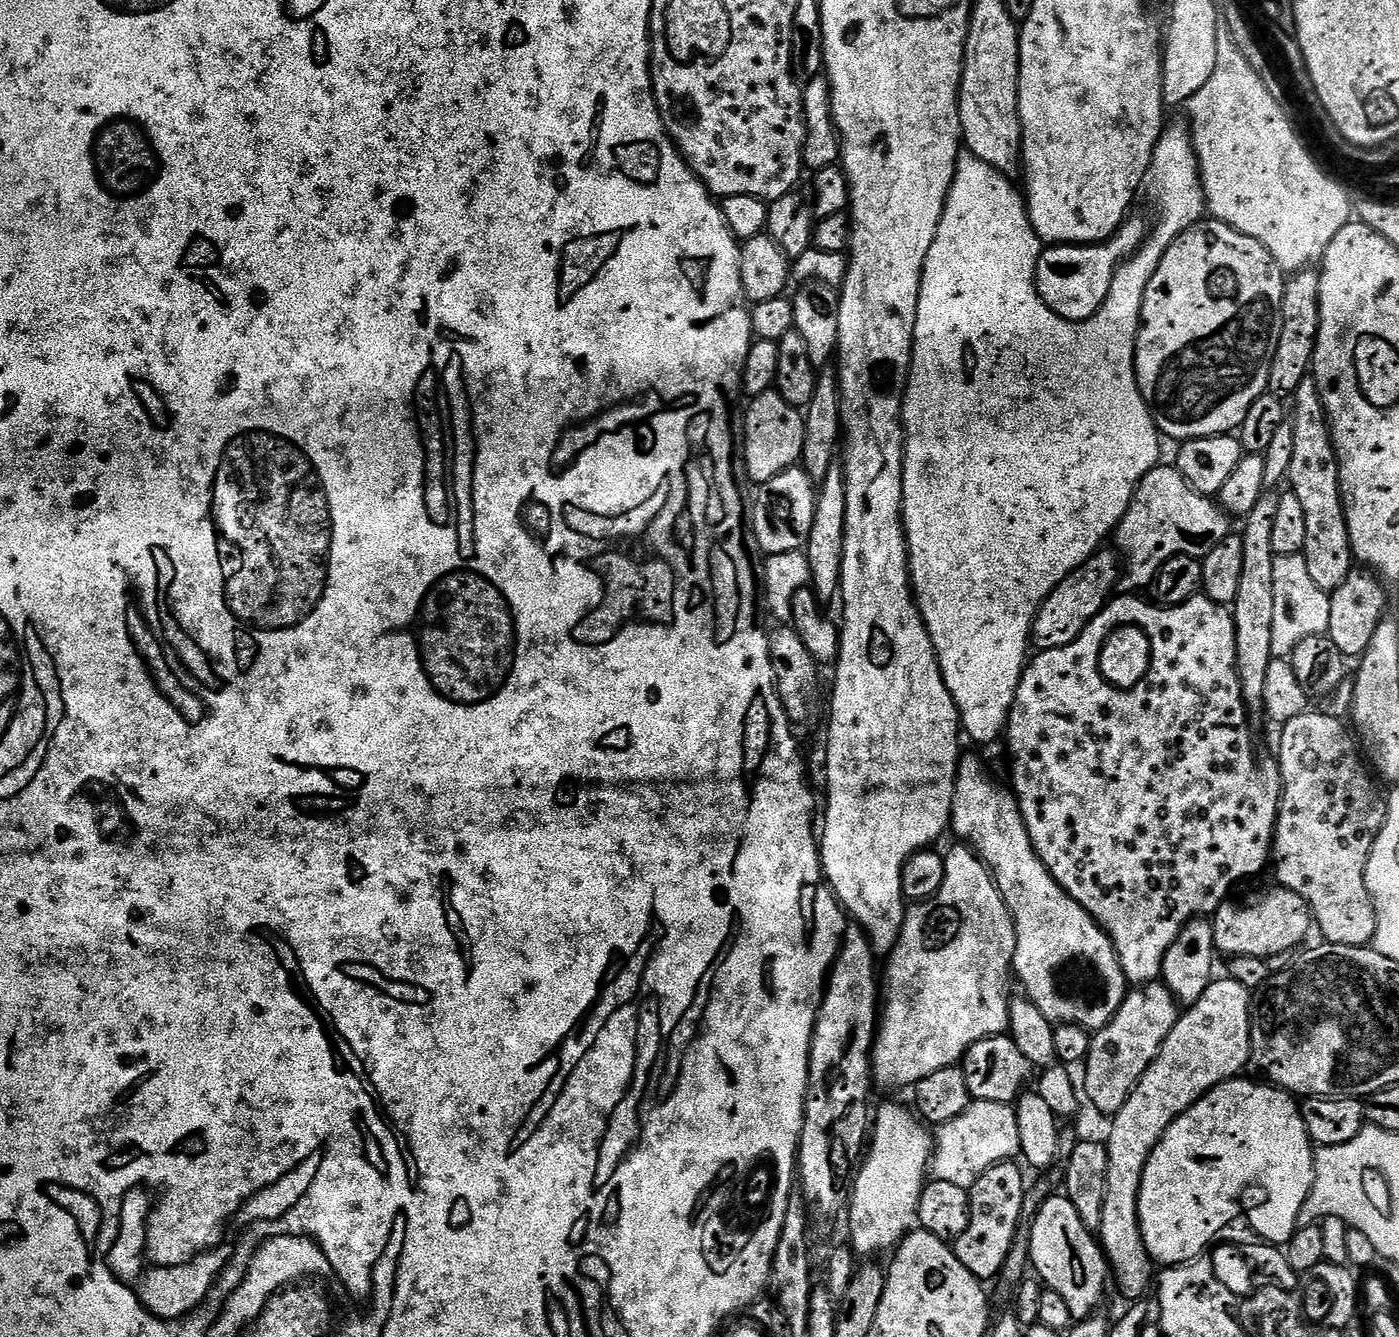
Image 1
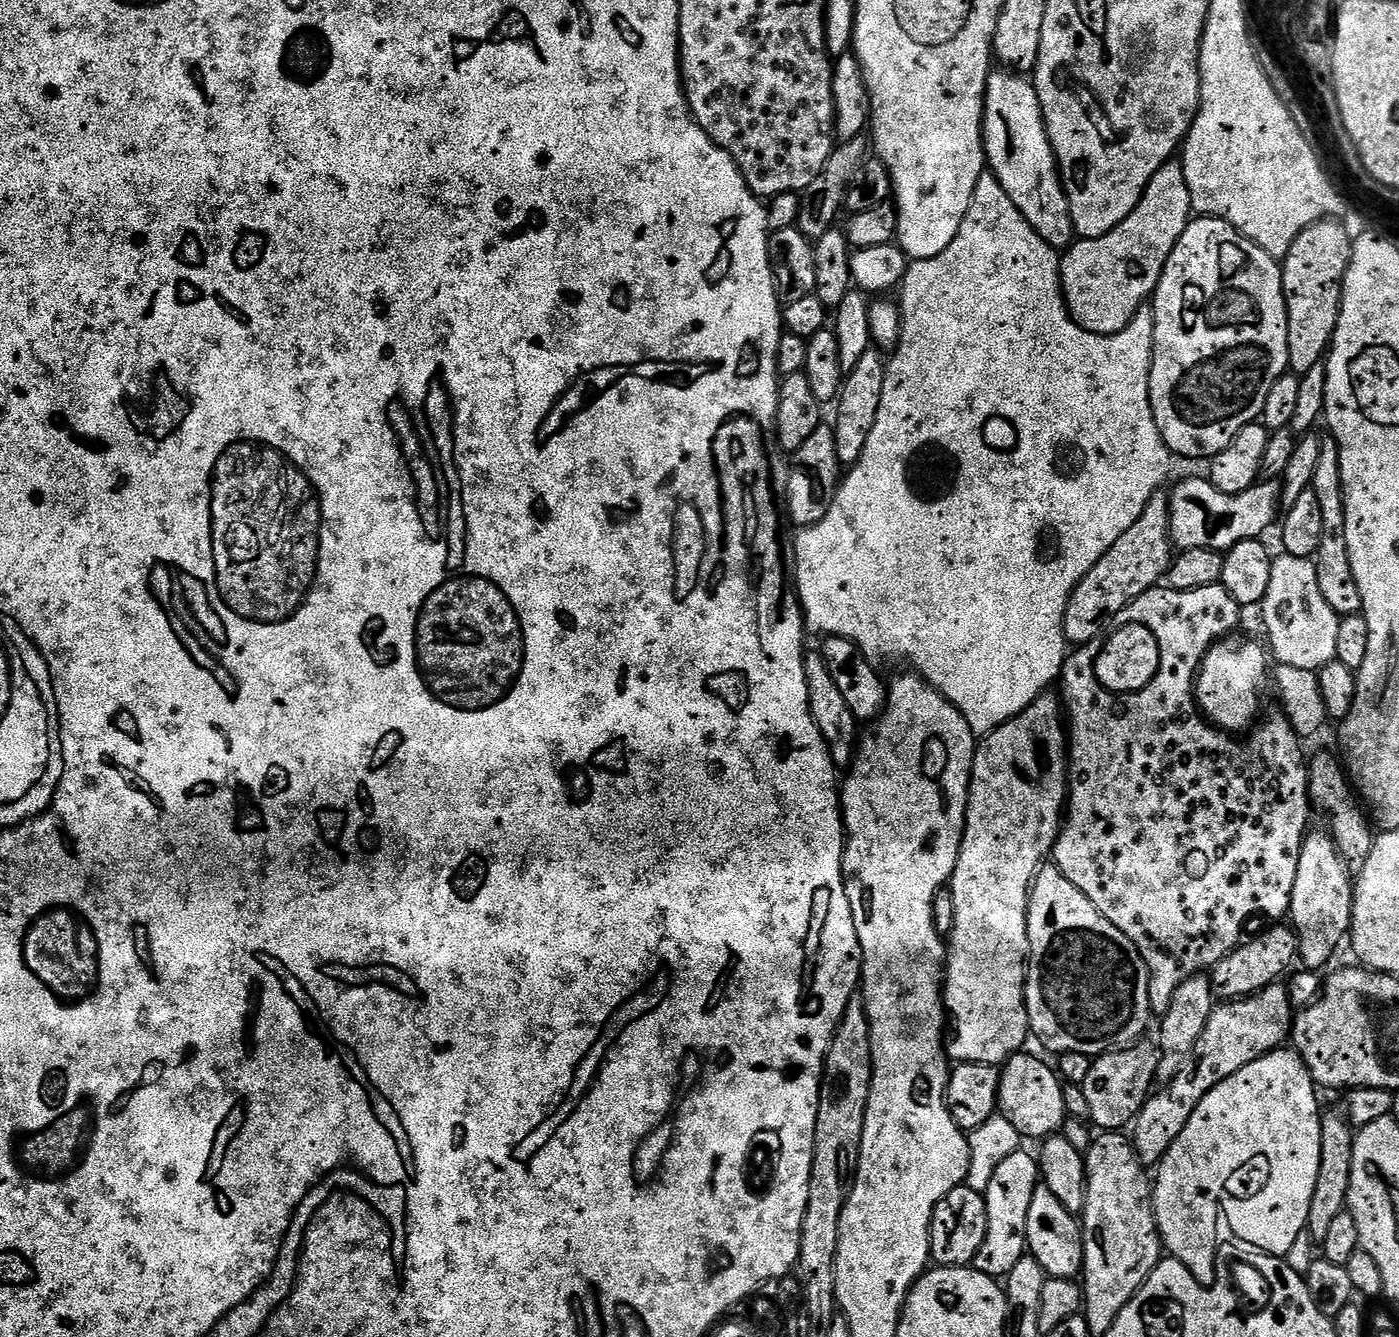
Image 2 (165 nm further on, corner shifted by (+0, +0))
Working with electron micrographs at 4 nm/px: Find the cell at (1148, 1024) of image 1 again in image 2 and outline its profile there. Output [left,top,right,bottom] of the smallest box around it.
[1082,1043,1160,1129]

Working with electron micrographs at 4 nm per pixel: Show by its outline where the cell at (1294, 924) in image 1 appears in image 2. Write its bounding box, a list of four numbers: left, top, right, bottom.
[1210,926,1298,1001]

